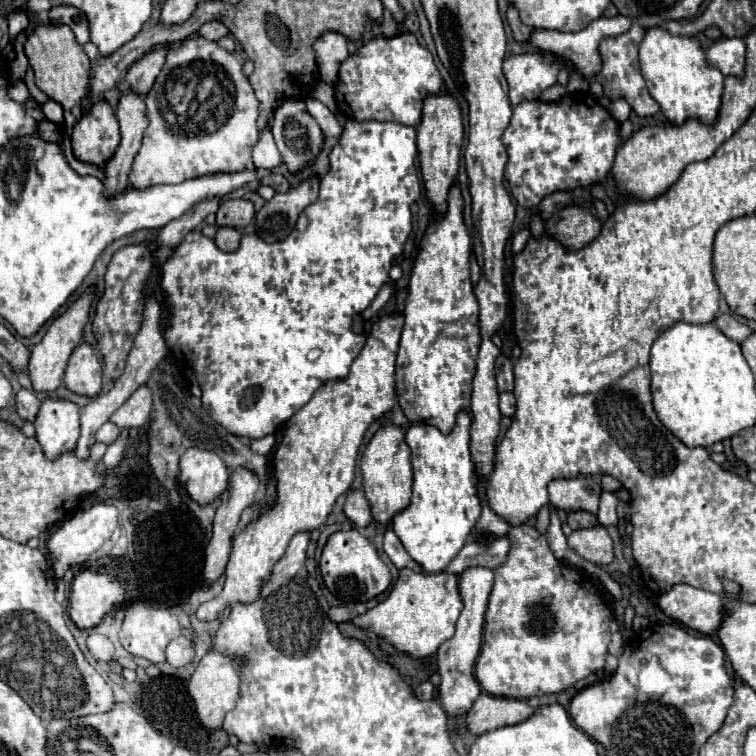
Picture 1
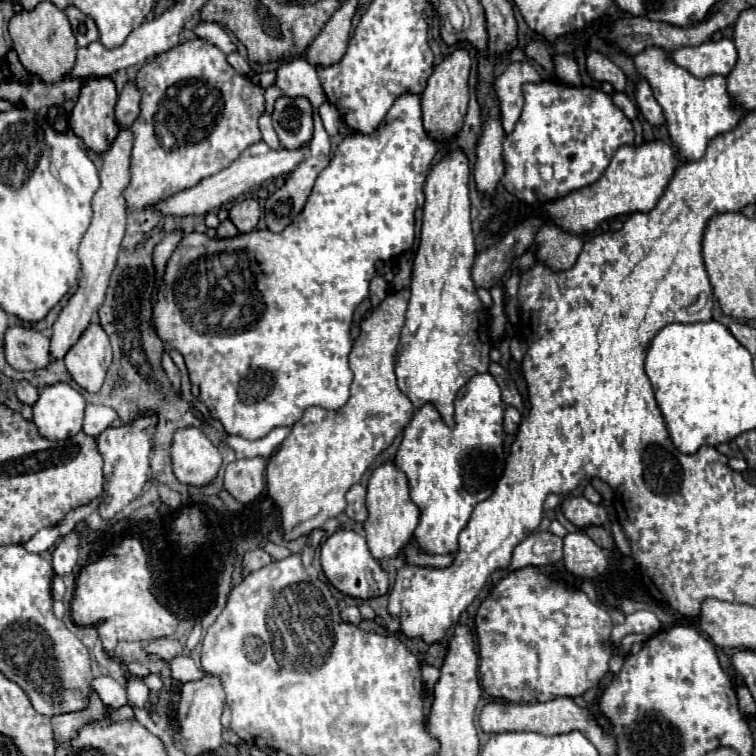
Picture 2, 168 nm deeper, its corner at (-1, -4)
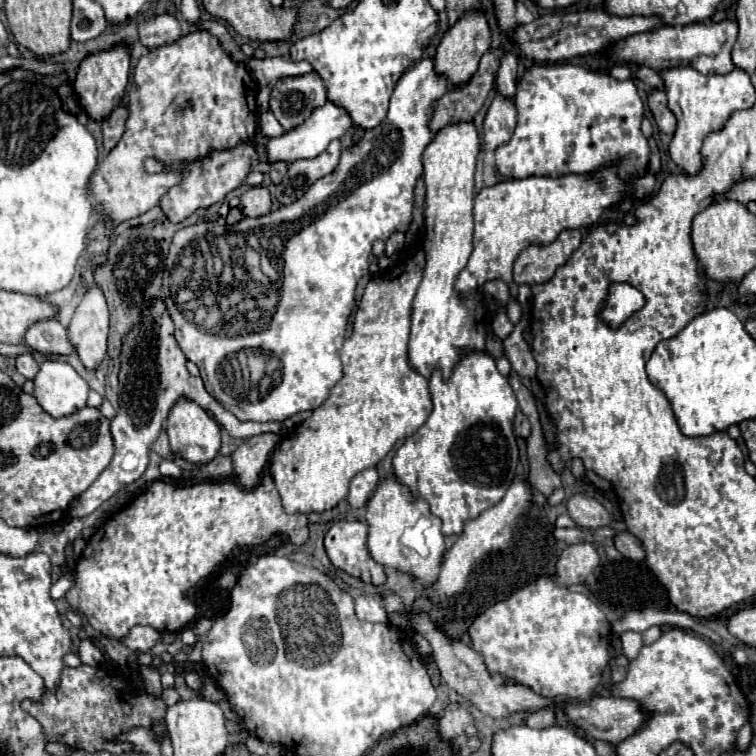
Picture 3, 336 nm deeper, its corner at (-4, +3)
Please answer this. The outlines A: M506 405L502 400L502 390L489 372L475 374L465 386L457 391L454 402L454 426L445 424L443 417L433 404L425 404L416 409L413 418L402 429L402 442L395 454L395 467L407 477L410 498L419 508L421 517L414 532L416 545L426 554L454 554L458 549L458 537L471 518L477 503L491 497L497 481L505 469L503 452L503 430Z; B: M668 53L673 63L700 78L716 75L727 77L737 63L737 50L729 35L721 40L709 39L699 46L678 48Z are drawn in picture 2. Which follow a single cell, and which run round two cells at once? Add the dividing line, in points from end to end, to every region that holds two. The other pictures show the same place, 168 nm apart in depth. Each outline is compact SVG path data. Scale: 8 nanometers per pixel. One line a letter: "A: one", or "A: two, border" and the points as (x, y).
A: one
B: one

